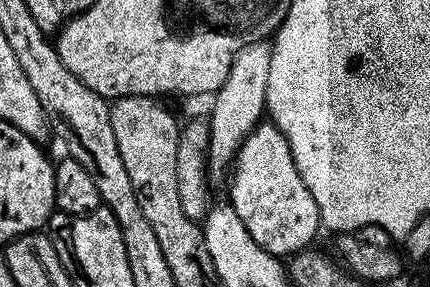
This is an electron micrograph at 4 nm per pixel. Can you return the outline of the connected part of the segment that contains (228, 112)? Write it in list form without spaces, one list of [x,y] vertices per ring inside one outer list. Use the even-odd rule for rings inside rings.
[[[259,40],[256,44],[245,46],[237,54],[233,66],[229,70],[229,78],[214,93],[215,105],[211,108],[209,123],[211,140],[208,142],[206,159],[210,171],[226,173],[234,165],[235,156],[245,138],[264,119],[267,107],[267,87],[269,86],[269,62],[272,45],[267,40]]]

